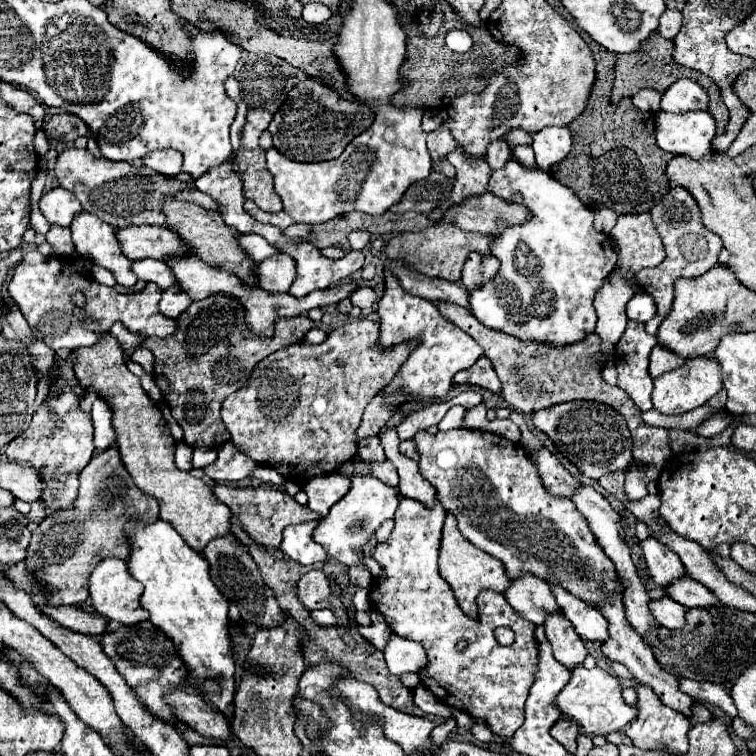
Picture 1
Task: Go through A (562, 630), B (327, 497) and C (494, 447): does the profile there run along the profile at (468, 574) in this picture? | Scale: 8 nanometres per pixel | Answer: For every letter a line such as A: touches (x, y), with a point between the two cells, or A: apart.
A: apart
B: apart
C: touches (477, 546)

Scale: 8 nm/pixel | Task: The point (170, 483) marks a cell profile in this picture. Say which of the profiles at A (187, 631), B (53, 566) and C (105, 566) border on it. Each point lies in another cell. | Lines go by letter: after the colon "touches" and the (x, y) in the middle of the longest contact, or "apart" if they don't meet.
A: touches (181, 535)
B: touches (134, 481)
C: apart

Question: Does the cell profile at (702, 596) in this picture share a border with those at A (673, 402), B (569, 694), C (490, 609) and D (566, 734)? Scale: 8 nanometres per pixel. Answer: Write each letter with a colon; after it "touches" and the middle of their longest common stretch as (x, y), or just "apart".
A: apart
B: apart
C: apart
D: apart

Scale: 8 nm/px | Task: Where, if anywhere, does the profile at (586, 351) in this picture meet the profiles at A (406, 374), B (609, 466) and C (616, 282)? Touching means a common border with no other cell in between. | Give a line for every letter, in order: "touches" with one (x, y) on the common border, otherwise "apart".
A: touches (458, 327)
B: touches (604, 404)
C: touches (601, 346)

